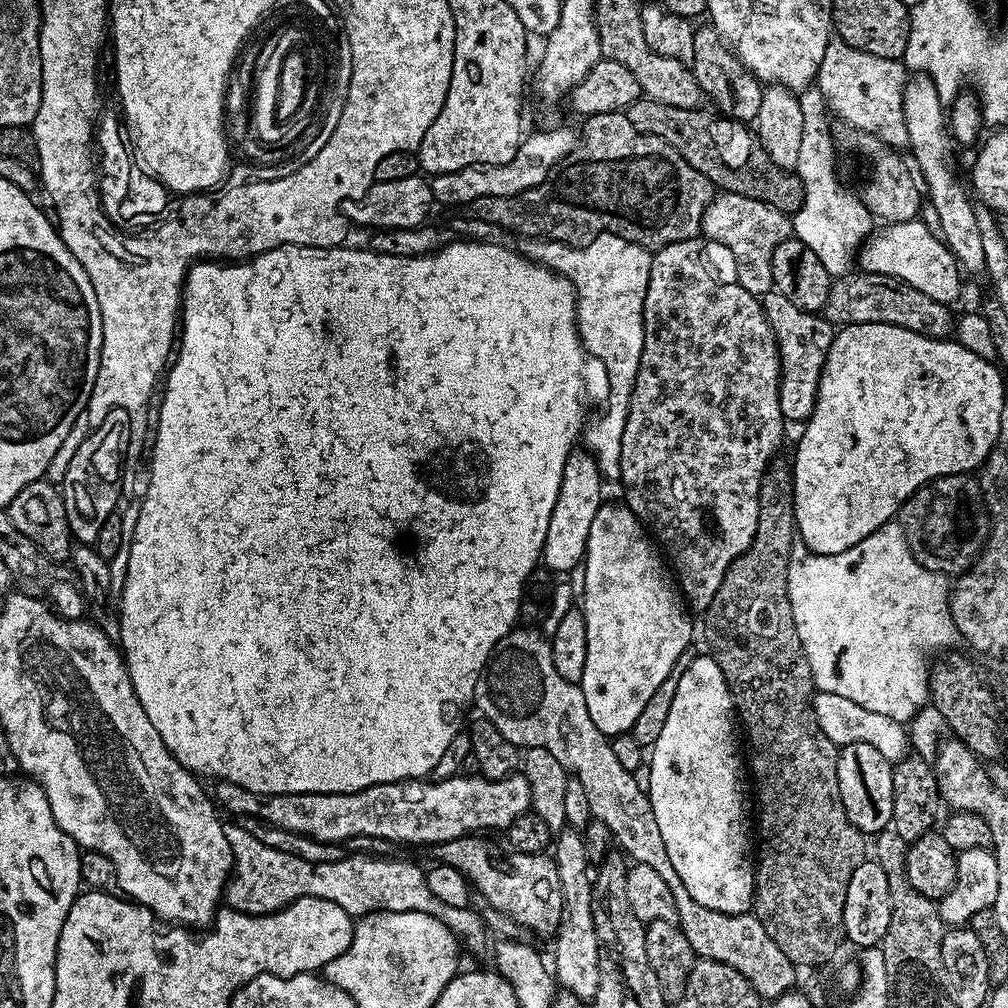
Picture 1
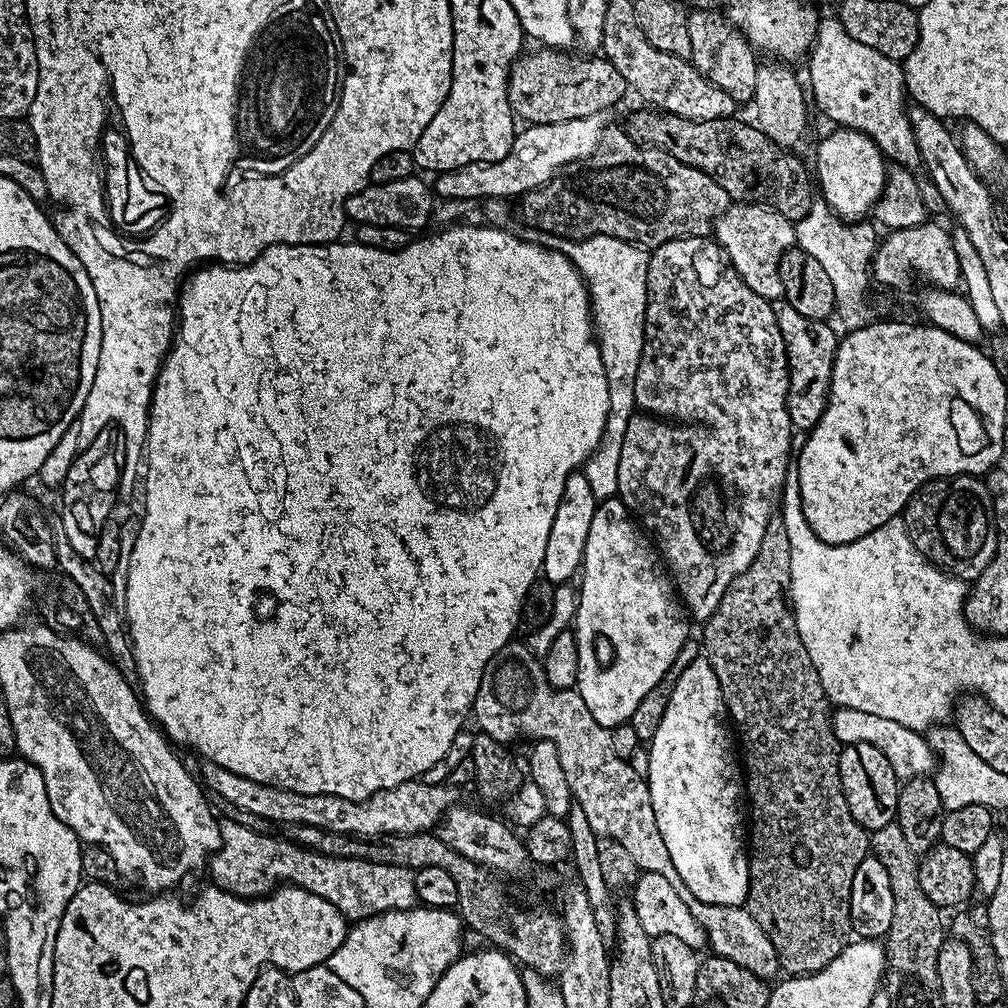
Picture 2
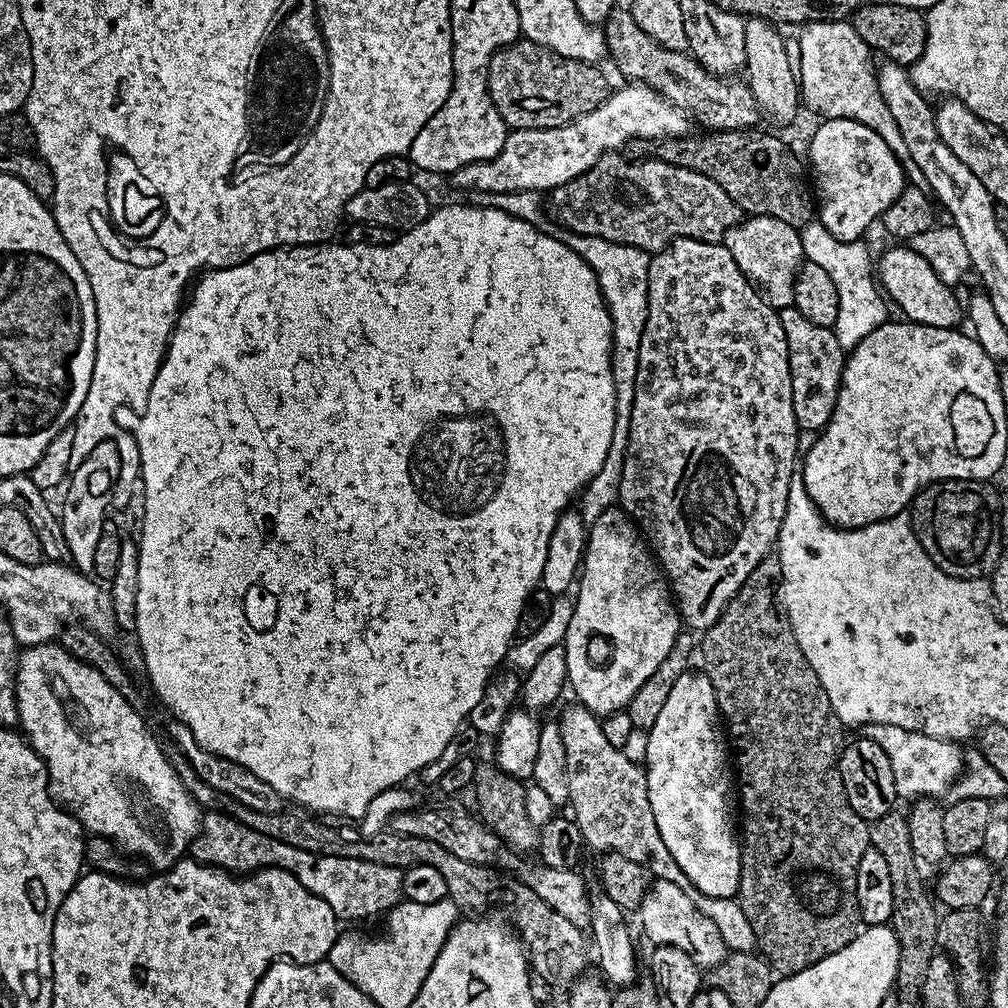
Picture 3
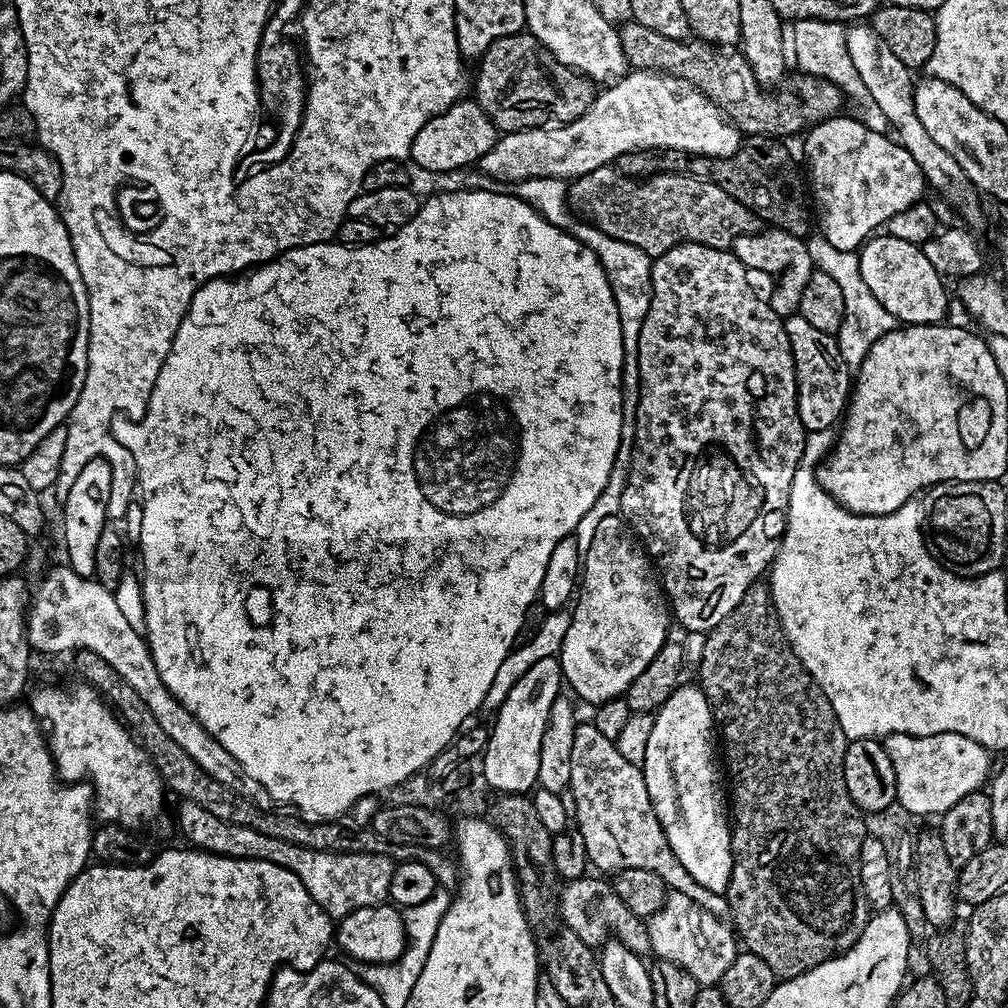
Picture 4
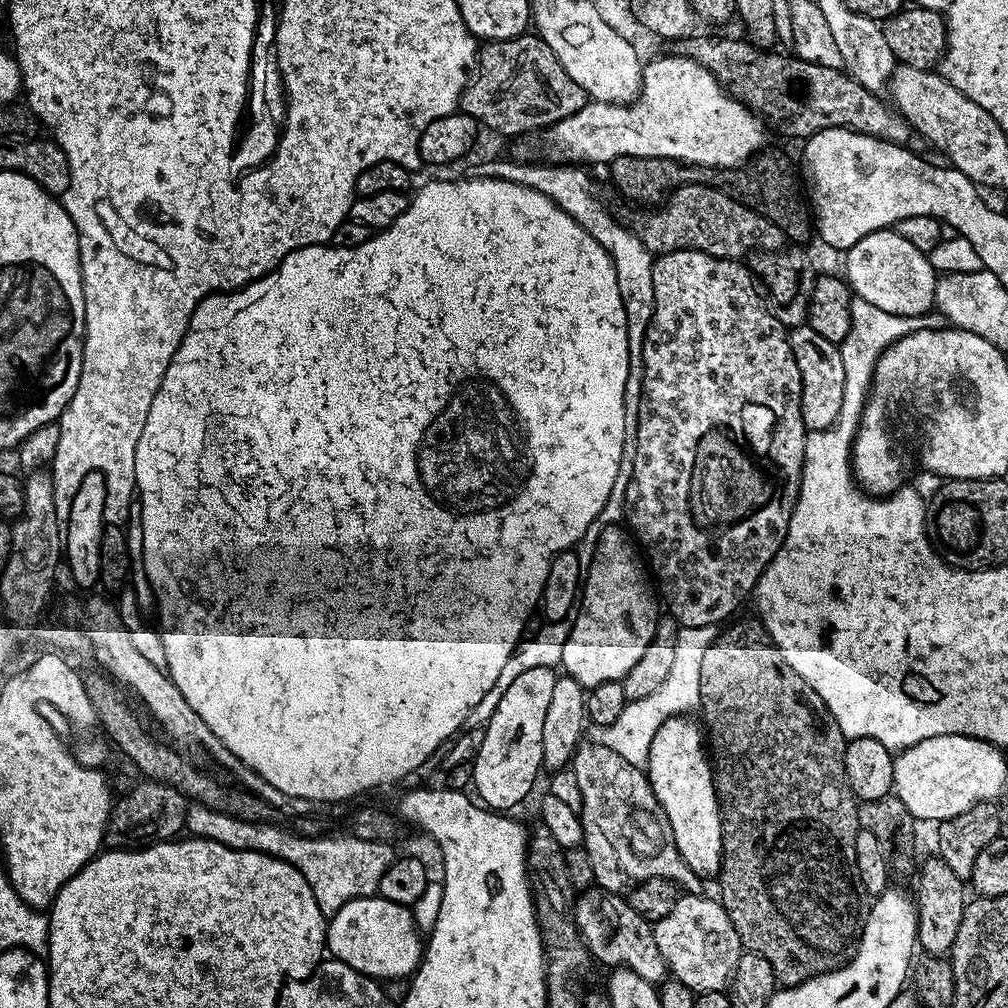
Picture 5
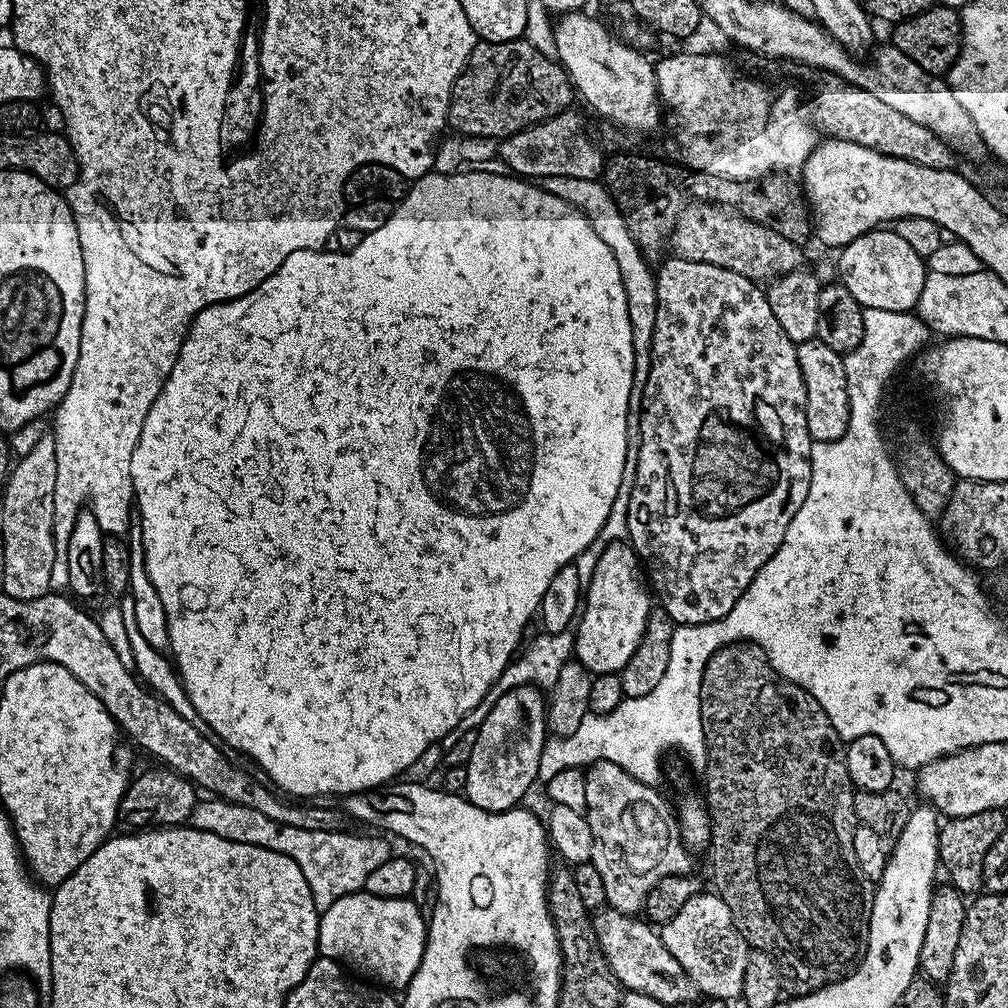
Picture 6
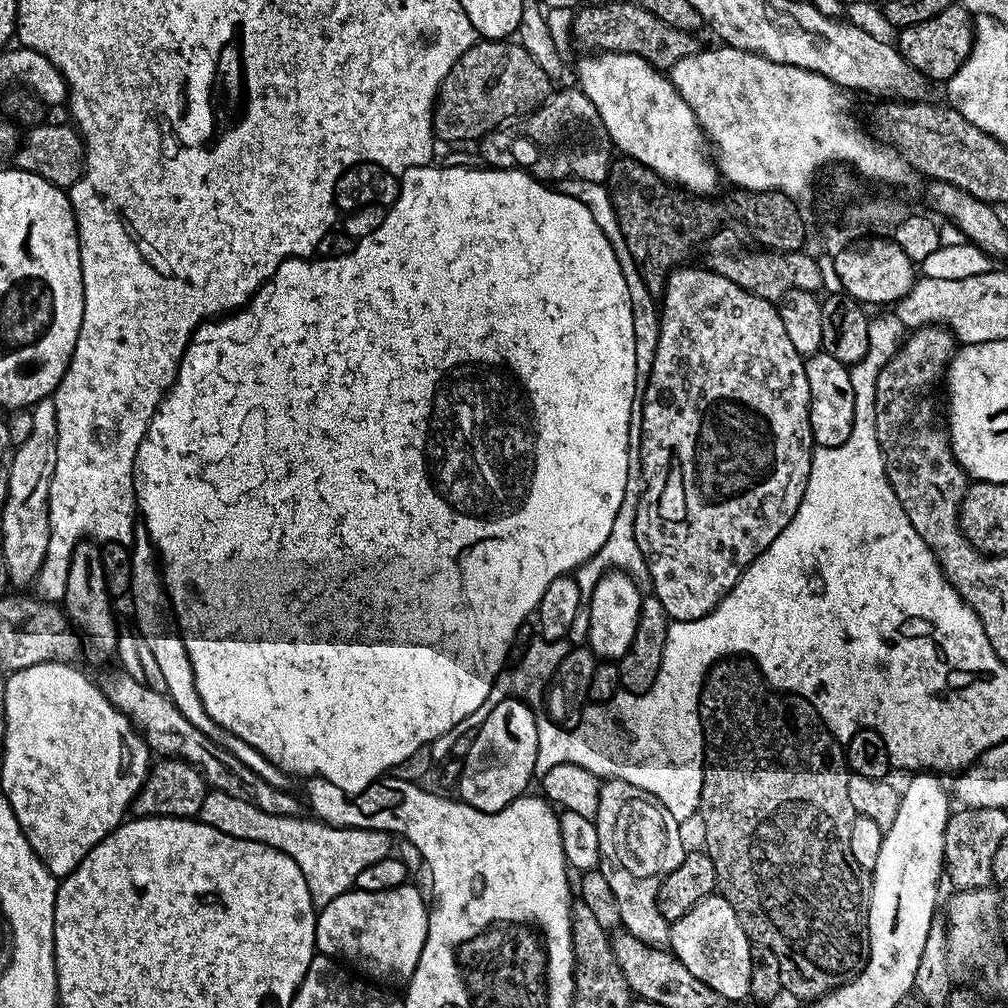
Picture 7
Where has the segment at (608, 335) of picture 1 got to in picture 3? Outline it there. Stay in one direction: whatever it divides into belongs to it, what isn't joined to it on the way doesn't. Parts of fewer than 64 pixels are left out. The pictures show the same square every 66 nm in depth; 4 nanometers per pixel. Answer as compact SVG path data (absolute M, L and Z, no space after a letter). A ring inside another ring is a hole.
M567 230L559 233L560 240L570 250L574 250L596 272L598 286L608 304L612 319L612 381L616 391L616 417L614 418L614 438L610 438L610 450L606 450L606 462L602 470L594 474L592 481L584 487L578 500L578 511L585 525L591 526L606 509L613 507L620 498L622 482L622 462L626 454L628 427L632 417L634 402L634 378L638 370L638 346L641 344L642 330L648 313L649 262L651 255L641 248L629 244L615 244L613 240L597 236L579 236Z

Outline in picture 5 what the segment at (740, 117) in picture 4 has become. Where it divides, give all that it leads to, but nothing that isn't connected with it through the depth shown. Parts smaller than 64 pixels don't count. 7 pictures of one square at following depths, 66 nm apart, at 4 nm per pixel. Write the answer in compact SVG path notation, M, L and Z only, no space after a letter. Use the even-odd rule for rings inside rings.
M712 36L690 38L688 43L680 45L677 56L689 56L697 60L719 82L721 88L733 100L741 100L746 107L751 108L757 116L763 118L769 125L776 124L780 132L788 136L807 138L818 134L818 130L827 128L849 128L862 134L870 134L879 140L907 145L908 139L914 136L914 129L895 107L880 101L881 97L862 86L848 74L847 71L830 66L822 66L814 62L804 61L795 54L788 56L767 56L767 51L757 45L744 40L715 40Z

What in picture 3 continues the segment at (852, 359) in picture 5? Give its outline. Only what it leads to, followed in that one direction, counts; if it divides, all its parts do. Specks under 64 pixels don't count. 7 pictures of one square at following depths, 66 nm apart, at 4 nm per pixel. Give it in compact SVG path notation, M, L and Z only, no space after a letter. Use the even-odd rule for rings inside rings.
M818 222L801 228L800 237L805 261L822 266L822 270L830 274L834 286L838 286L838 318L834 331L845 350L854 349L858 342L862 342L862 338L866 338L866 334L878 330L878 326L889 319L885 293L878 287L874 275L874 256L868 253L863 239L839 240Z

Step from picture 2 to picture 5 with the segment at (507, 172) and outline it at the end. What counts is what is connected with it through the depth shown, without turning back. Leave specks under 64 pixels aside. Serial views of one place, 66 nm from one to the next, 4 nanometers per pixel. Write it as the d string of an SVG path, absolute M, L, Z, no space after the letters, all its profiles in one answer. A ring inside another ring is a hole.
M663 54L643 65L640 92L630 104L585 102L582 110L547 129L545 136L548 137L544 144L548 147L547 159L552 162L608 166L619 156L665 156L709 170L727 170L753 159L765 147L764 128L765 121L741 100L733 100L721 88L714 74L710 74L710 70L702 67L697 60L691 60L689 56Z

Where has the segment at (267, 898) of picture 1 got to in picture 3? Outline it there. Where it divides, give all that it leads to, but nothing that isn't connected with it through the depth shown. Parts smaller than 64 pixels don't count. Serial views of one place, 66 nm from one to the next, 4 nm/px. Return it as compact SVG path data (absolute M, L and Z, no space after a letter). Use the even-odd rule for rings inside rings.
M208 810L203 813L200 821L200 835L194 838L190 849L191 859L197 860L199 864L210 864L213 868L221 869L225 872L233 874L251 874L258 868L281 868L290 874L294 874L294 878L298 878L298 882L302 882L302 886L306 886L306 890L310 890L310 894L318 894L318 898L322 898L334 910L337 921L344 920L364 920L367 916L376 916L379 914L387 914L395 904L401 903L403 897L403 876L404 873L394 866L378 866L378 862L362 862L358 858L326 858L322 854L310 854L310 850L297 850L294 846L286 846L286 842L278 842L278 838L266 838L266 834L258 834L258 830L250 830L250 826L242 826L242 822L235 820L233 816L228 816L224 812Z

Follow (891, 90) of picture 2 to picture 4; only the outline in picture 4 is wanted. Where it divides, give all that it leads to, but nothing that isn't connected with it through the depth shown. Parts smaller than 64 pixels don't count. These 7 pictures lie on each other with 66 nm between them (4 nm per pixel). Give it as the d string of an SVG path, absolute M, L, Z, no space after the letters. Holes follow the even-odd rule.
M802 19L793 23L790 32L790 46L794 48L794 58L803 75L820 77L828 80L830 83L838 86L845 99L852 101L859 107L856 116L864 125L869 126L870 130L876 133L886 134L889 131L889 124L886 116L880 110L880 107L874 102L870 92L858 75L848 48L846 46L846 28L834 20L820 19Z

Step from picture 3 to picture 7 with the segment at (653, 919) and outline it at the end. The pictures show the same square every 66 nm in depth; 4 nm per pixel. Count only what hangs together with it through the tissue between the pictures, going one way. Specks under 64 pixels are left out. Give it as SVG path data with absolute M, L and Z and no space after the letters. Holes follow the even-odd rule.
M719 894L707 896L690 914L671 921L667 943L670 951L679 959L695 978L718 991L731 1002L749 999L750 978L752 977L752 953L754 945L748 939L742 922L730 902Z

